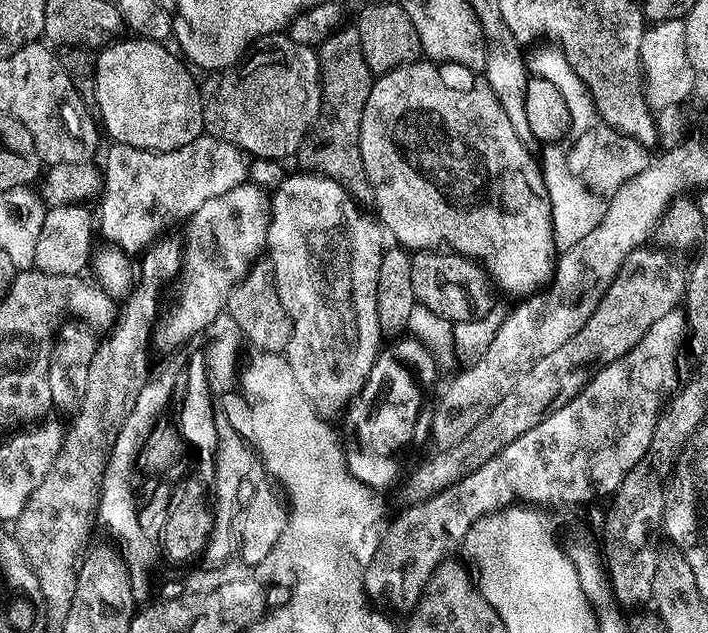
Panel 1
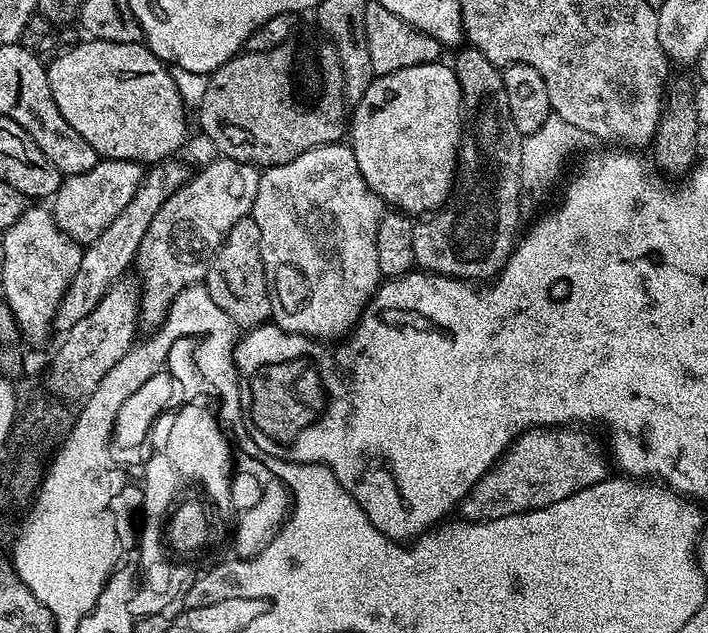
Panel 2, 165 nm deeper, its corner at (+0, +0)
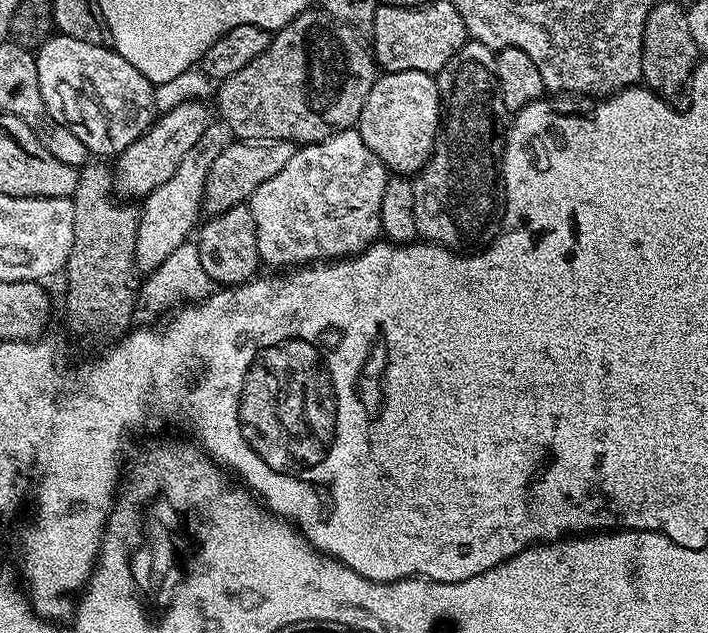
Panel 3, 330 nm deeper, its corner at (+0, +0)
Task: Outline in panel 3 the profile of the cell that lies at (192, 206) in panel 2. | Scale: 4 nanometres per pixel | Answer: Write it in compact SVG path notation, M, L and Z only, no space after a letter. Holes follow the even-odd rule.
M236 140L218 154L214 166L210 166L210 174L204 191L203 211L208 214L225 212L234 206L251 201L254 190L262 186L262 182L270 182L278 170L284 169L286 162L294 158L297 145L290 140Z

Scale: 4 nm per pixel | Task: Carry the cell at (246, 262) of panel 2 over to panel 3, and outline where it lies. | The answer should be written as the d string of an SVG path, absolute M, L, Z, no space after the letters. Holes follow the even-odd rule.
M242 203L225 212L209 215L207 219L199 225L200 240L195 241L198 254L202 258L202 270L206 270L209 281L216 286L247 284L262 268L251 207Z

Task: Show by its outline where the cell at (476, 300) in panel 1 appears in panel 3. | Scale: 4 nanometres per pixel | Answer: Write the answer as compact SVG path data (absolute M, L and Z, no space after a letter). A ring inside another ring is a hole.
M469 39L468 43L462 46L462 50L458 50L458 54L454 54L454 58L450 58L450 62L446 62L446 66L442 66L440 72L435 73L436 85L440 91L440 103L442 105L442 119L440 122L440 131L436 144L432 148L431 160L424 163L423 169L414 176L414 202L416 203L416 230L417 233L429 244L440 244L443 248L451 248L453 250L476 250L481 246L489 243L490 237L497 231L498 213L502 208L504 198L504 173L502 165L504 162L504 140L492 140L496 136L496 119L500 115L505 115L506 109L502 102L502 94L500 93L500 83L496 77L496 52L493 49L482 46L476 40Z

